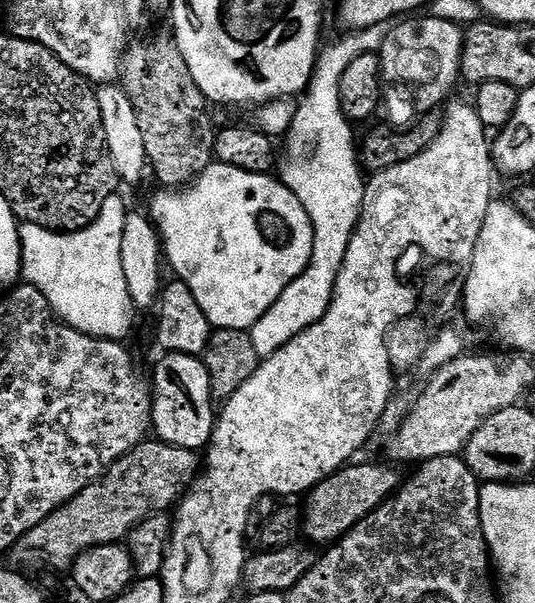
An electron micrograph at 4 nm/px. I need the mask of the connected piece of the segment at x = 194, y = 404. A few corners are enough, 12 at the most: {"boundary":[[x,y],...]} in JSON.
{"boundary":[[168,352],[153,373],[154,436],[206,450],[217,416],[209,371]]}

